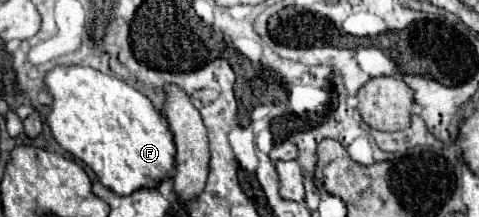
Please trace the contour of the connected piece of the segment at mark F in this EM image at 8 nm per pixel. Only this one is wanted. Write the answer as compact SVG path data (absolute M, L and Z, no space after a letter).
M59 65L47 71L45 89L51 95L47 125L55 141L75 159L81 159L85 165L89 165L99 181L115 195L131 195L141 187L157 187L163 179L167 179L169 171L175 165L173 135L165 117L161 117L161 113L143 93L117 77L81 65Z

